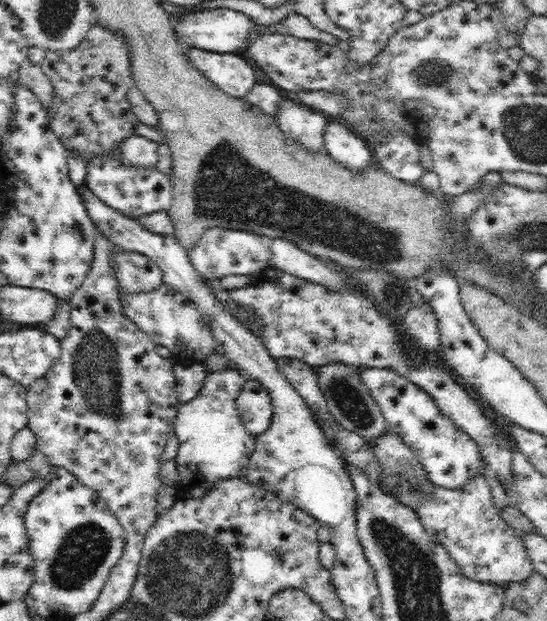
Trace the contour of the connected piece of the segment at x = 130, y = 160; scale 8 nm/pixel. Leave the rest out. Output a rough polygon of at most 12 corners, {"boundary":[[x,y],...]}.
{"boundary":[[137,135],[119,144],[119,161],[155,168],[157,143]]}

